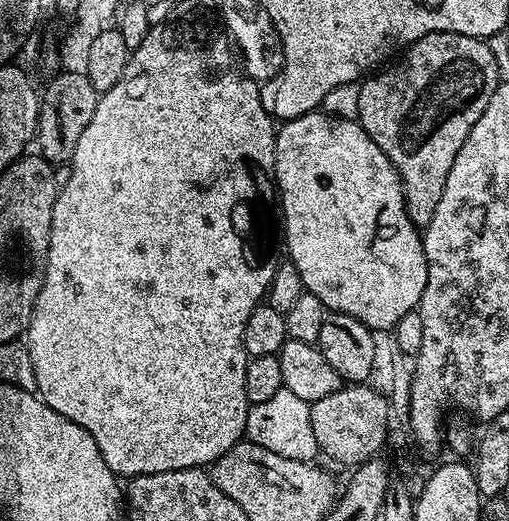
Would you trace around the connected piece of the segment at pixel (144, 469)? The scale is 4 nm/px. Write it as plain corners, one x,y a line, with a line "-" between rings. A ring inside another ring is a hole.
155,22
155,23
154,23
154,24
153,24
153,26
151,26
151,28
150,28
150,32
149,32
149,33
148,33
148,35
147,35
147,36
146,36
146,38
145,38
145,39
144,39
144,41
142,41
142,42
141,42
141,44
140,44
140,47
139,47
139,48
136,48
136,49
134,49
134,50
131,50
131,53
130,53
130,60
128,60
128,62
127,62
127,63
126,63
126,68
125,68
125,69
124,69
124,73
120,73
120,81
116,81
116,85
112,85
112,89
108,89
108,90
107,90
107,91
103,91
103,92
101,92
101,94
99,94
99,97
98,97
98,104
97,104
97,105
96,105
96,113
92,113
92,121
88,121
88,125
87,125
87,127
86,127
86,128
84,128
84,134
82,134
82,136
81,136
81,137
80,137
80,141
76,141
76,153
75,153
75,154
74,154
74,156
72,156
72,157
71,157
71,159
70,159
70,162
69,162
69,164
68,164
68,174
67,174
67,177
66,177
66,184
64,184
64,185
63,185
63,187
60,187
60,188
58,188
58,196
57,196
57,197
56,197
56,205
52,205
52,227
51,227
51,229
50,229
50,240
49,240
49,241
48,241
48,253
47,253
47,254
46,254
46,272
45,272
45,273
44,273
44,281
43,281
43,282
42,282
42,288
41,288
41,289
40,289
40,293
39,293
39,294
38,294
38,296
37,296
37,297
36,297
36,301
35,301
35,302
34,302
34,308
33,308
33,309
32,309
32,313
31,313
31,314
30,314
30,323
29,323
29,324
28,324
28,326
27,326
27,327
26,327
26,329
25,329
25,332
24,332
24,344
25,344
25,347
26,347
26,348
27,348
27,350
29,350
29,351
30,351
30,355
31,355
31,361
32,361
32,367
33,367
33,368
34,368
34,369
35,369
35,377
36,377
36,383
35,383
35,385
36,385
36,387
37,387
37,390
36,390
36,391
37,391
37,394
38,394
38,395
39,395
39,396
40,396
40,398
42,398
42,400
44,400
44,401
45,401
45,403
47,403
47,404
48,404
48,405
49,405
49,407
51,407
51,408
52,408
52,409
56,409
56,413
60,413
60,417
68,417
68,421
76,421
76,425
80,425
80,429
84,429
84,430
85,430
85,431
86,431
86,432
87,432
87,433
88,433
88,434
89,434
89,435
90,435
90,436
91,436
91,437
92,437
92,441
96,441
96,449
100,449
100,457
104,457
104,461
105,461
105,462
106,462
106,464
107,464
107,465
108,465
108,469
112,469
112,470
113,470
113,471
114,471
114,473
115,473
115,475
117,475
117,476
119,476
119,477
133,477
133,476
136,476
136,475
147,475
147,474
148,474
148,473
168,473
168,472
169,472
169,471
175,471
175,470
176,470
176,469
188,469
188,468
189,468
189,467
201,467
201,468
205,468
205,467
206,467
206,466
207,466
207,465
209,465
209,464
211,464
211,463
214,463
214,462
215,462
215,461
217,461
217,459
218,459
218,458
219,458
219,457
220,457
220,456
221,456
221,455
223,455
223,454
224,454
224,453
228,453
228,449
232,449
232,445
236,445
236,444
237,444
237,443
241,443
241,442
243,442
243,439
244,439
244,436
245,436
245,433
246,433
246,414
248,414
248,413
249,413
249,411
250,411
250,408
251,408
251,406
252,406
252,404
251,404
251,403
250,403
250,402
249,402
249,401
248,401
248,397
247,397
247,396
246,396
246,394
245,394
245,393
244,393
244,373
245,373
245,372
246,372
246,364
247,364
247,362
248,362
248,356
247,356
247,353
246,353
246,350
245,350
245,349
244,349
244,345
243,345
243,344
242,344
242,338
243,338
243,337
244,337
244,321
248,321
248,313
252,313
252,309
253,309
253,308
254,308
254,307
257,307
257,306
258,306
258,304
259,304
259,303
261,303
261,302
263,302
263,300
265,300
265,299
266,299
266,298
267,298
267,295
268,295
268,292
269,292
269,290
270,290
270,282
271,282
271,281
272,281
272,277
273,277
273,276
274,276
274,270
275,270
275,269
276,269
276,268
277,268
277,267
278,267
278,264
279,264
279,260
278,260
278,259
277,259
277,258
275,258
275,259
274,259
274,246
276,246
276,245
277,245
277,243
278,243
278,246
279,246
279,243
280,243
280,239
279,239
279,236
278,236
278,239
277,239
277,237
276,237
276,236
274,236
274,230
276,230
276,229
277,229
277,227
278,227
278,230
279,230
279,227
280,227
280,211
279,211
279,208
278,208
278,207
277,207
277,206
276,206
276,180
275,180
275,178
274,178
274,136
275,136
275,134
276,134
276,123
275,123
275,120
274,120
274,119
273,119
273,118
272,118
272,116
271,116
271,115
270,115
270,114
269,114
269,113
268,113
268,112
266,112
266,110
265,110
265,109
264,109
264,108
263,108
263,107
254,107
254,109
232,109
232,107
228,107
228,109
226,109
226,107
222,107
222,105
218,105
218,73
216,73
216,71
202,71
202,69
196,69
196,51
190,51
190,49
188,49
188,51
186,51
186,45
188,45
188,43
184,43
184,51
180,51
180,43
178,43
178,51
176,51
176,43
172,43
172,41
176,41
176,39
178,39
178,41
182,41
182,37
184,37
184,41
186,41
186,39
188,39
188,37
192,37
192,35
194,35
194,29
186,29
186,23
174,23
174,27
162,27
162,26
160,26
160,24
158,24
158,23
157,23
157,22

